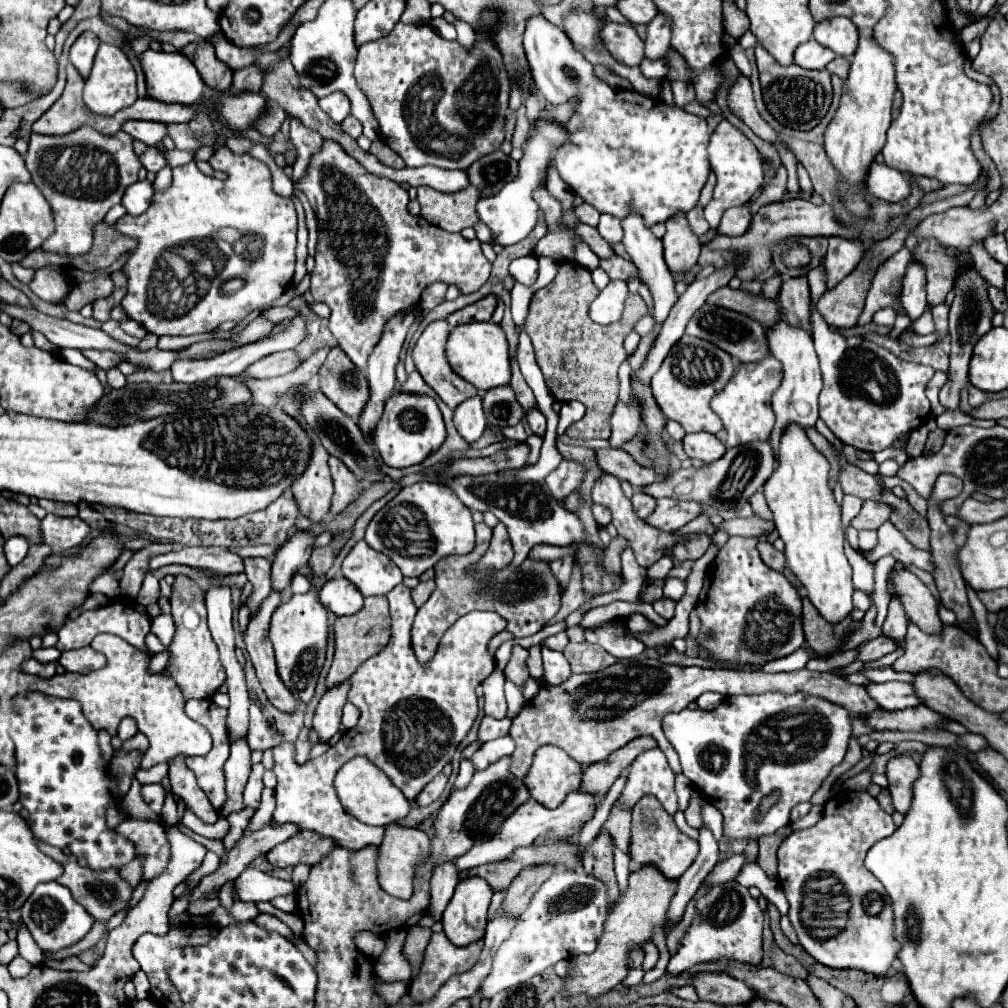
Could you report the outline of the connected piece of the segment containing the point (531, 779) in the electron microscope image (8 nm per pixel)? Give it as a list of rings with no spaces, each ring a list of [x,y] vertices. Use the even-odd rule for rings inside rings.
[[[544,745],[536,751],[534,763],[524,779],[530,795],[544,807],[552,809],[564,801],[564,795],[582,781],[584,765],[572,761],[564,751]]]

